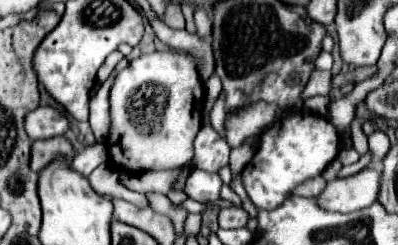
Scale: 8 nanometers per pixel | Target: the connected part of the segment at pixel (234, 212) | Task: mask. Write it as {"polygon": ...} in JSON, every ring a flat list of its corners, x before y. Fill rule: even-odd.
{"polygon":[[238,206,222,208,218,214,220,228,240,228,240,226,246,226,246,220,248,220,246,210,238,208]]}

